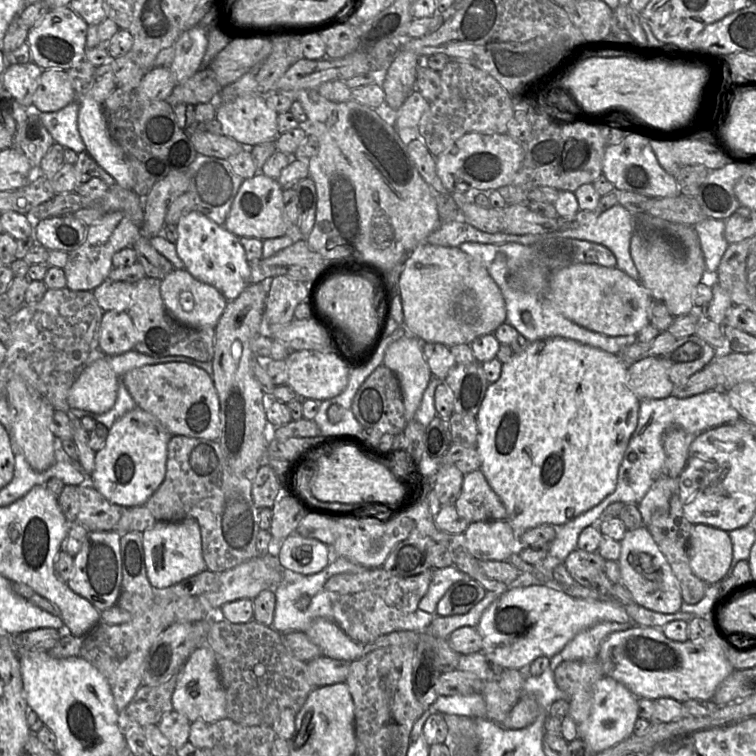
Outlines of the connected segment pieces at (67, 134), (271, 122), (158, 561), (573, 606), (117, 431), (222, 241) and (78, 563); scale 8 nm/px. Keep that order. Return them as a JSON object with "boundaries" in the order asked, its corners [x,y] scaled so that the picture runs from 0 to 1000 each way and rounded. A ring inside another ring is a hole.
{"boundaries":[[[[98,134],[73,148],[50,148],[73,189],[91,194],[101,202],[112,200],[112,190],[103,172],[104,135]]],[[[321,127],[311,132],[290,138],[286,157],[295,167],[296,179],[333,196],[337,192],[361,188],[369,181],[368,149],[356,139],[352,127]]],[[[258,685],[231,690],[208,689],[189,702],[189,726],[194,762],[206,782],[218,780],[274,753],[267,733],[265,696]]],[[[702,774],[672,779],[663,786],[640,808],[630,831],[638,843],[638,862],[652,876],[667,885],[687,885],[696,889],[708,872],[717,868],[729,872],[766,836],[792,823],[837,824],[825,802],[811,791],[770,792],[722,774]]],[[[184,538],[169,544],[151,558],[139,590],[127,598],[126,618],[118,630],[120,639],[151,667],[165,671],[192,668],[218,634],[226,578],[204,549]]],[[[254,279],[234,296],[233,331],[245,356],[261,370],[286,381],[303,398],[312,397],[331,377],[331,348],[317,315],[262,279]]],[[[118,702],[107,728],[98,735],[97,762],[89,774],[132,810],[156,794],[161,771],[160,708],[153,702]]]]}

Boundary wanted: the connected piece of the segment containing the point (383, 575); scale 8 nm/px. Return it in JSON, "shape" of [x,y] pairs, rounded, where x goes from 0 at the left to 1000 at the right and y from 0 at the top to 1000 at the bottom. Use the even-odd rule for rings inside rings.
{"shape":[[[500,750],[476,758],[444,759],[429,774],[439,799],[439,820],[468,848],[492,851],[524,835],[525,823],[553,806],[556,794],[567,779],[573,755],[570,751],[549,762],[528,763]]]}

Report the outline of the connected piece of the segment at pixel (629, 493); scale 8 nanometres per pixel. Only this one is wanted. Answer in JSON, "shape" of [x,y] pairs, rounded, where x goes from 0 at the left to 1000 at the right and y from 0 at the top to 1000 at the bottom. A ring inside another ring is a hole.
{"shape":[[[939,516],[909,526],[897,526],[888,522],[878,528],[847,529],[844,561],[833,581],[821,614],[816,651],[803,660],[802,665],[813,660],[813,664],[819,663],[827,667],[839,667],[844,669],[864,639],[877,628],[880,597],[876,587],[876,578],[884,566],[898,565],[913,573],[929,573],[944,565],[970,560],[976,554],[980,554],[979,549],[967,536],[960,517],[958,516]]]}

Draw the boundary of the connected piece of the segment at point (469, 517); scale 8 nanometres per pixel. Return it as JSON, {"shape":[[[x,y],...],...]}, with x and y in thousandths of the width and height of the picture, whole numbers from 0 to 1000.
{"shape":[[[635,620],[615,627],[601,669],[619,692],[671,687],[667,665]]]}

